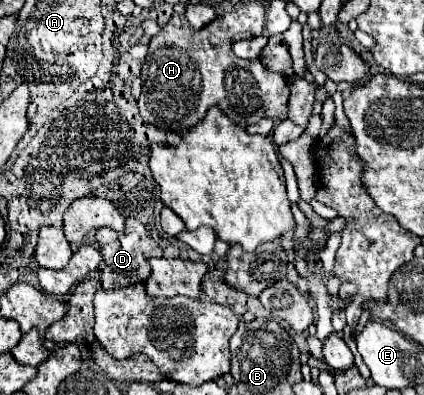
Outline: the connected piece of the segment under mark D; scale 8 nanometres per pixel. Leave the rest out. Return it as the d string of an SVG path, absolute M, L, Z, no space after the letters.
M136 218L126 219L123 232L100 228L96 232L96 240L98 240L100 252L102 252L102 266L100 266L102 288L122 288L122 286L130 286L136 282L144 282L150 274L148 258L162 256L162 248L152 240L152 236L144 228L144 224Z

